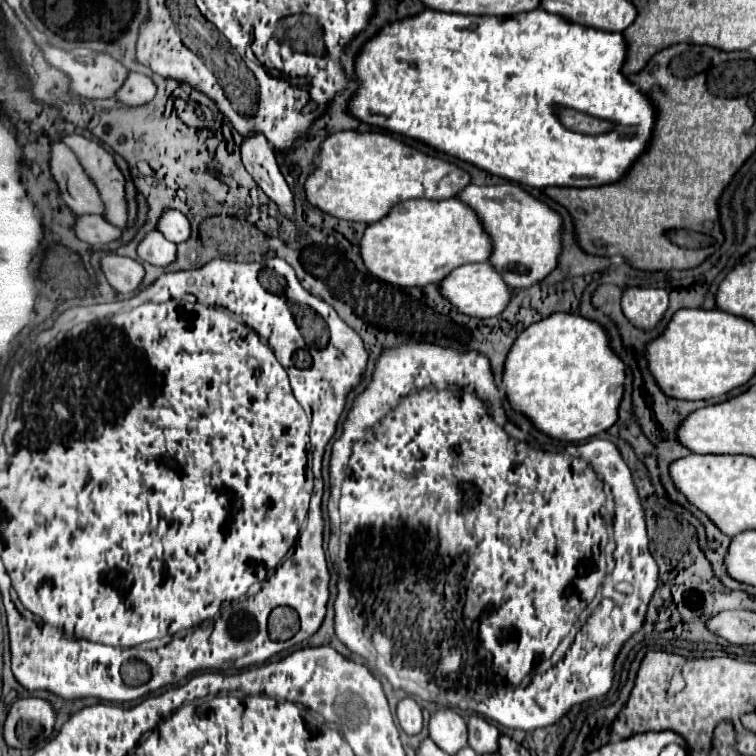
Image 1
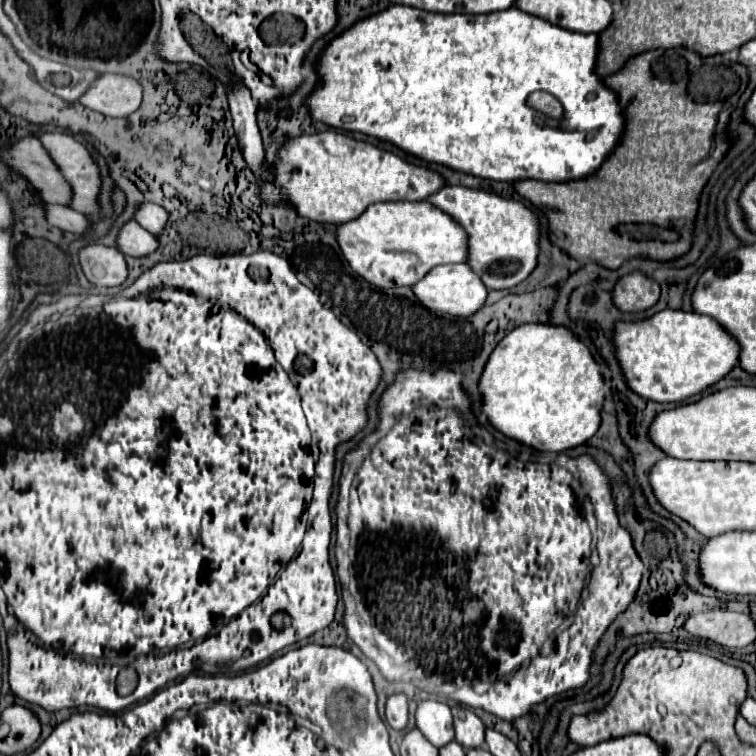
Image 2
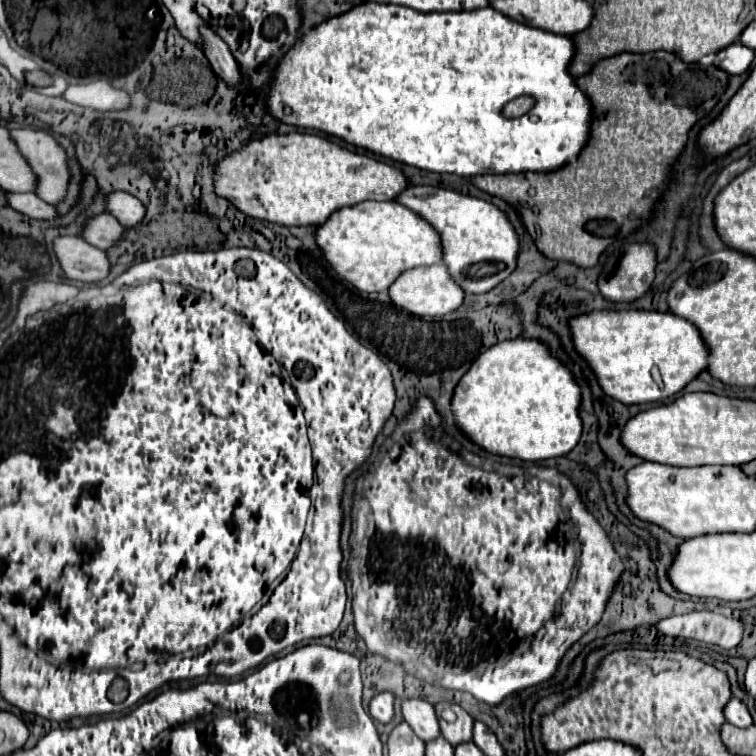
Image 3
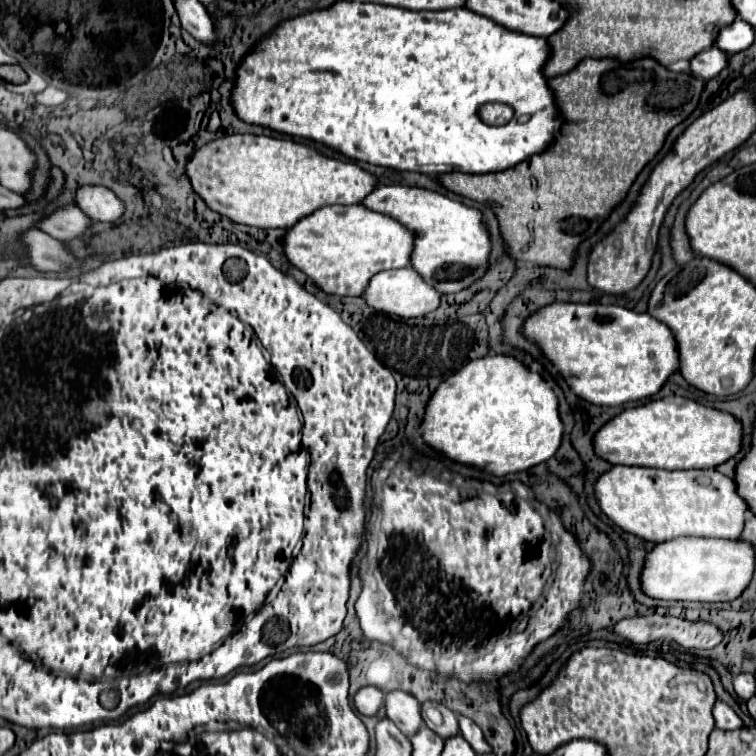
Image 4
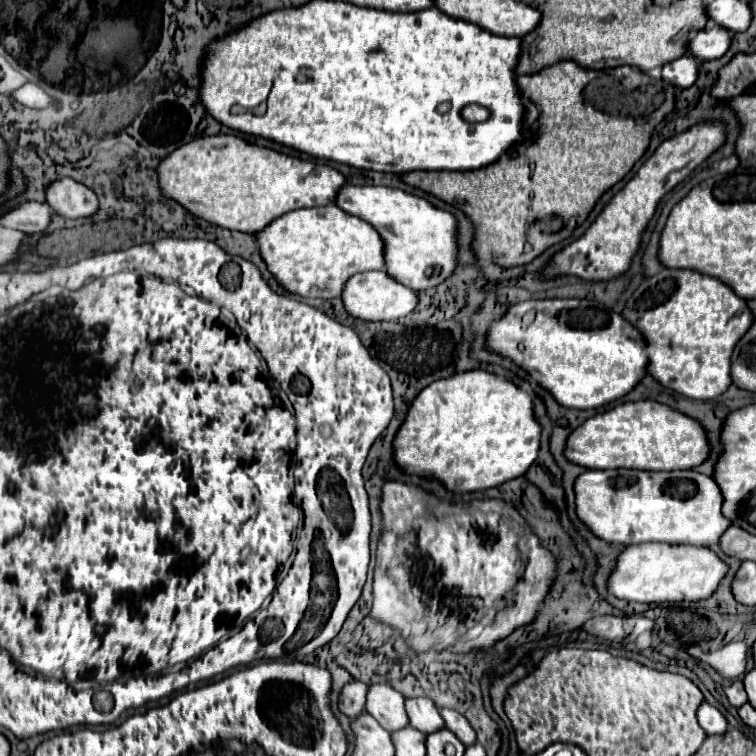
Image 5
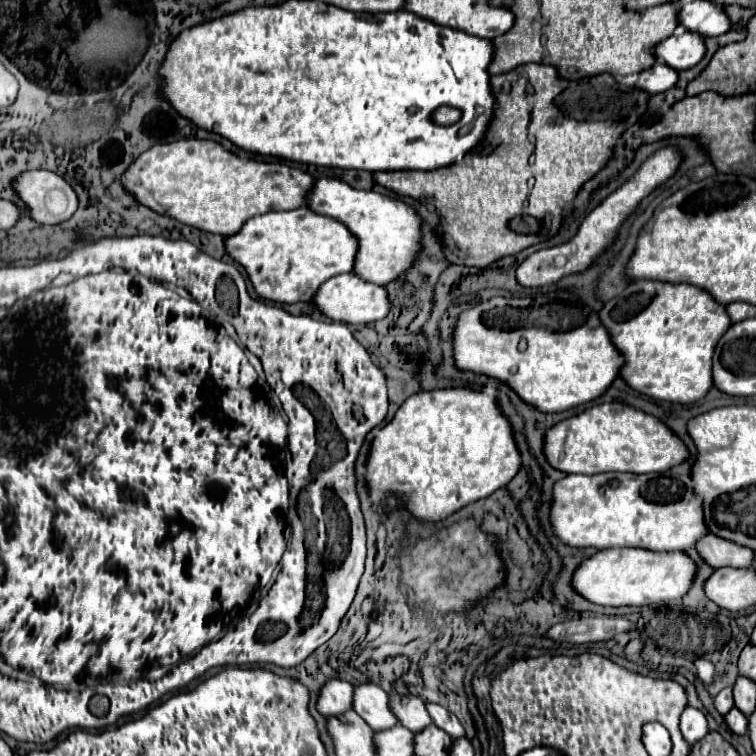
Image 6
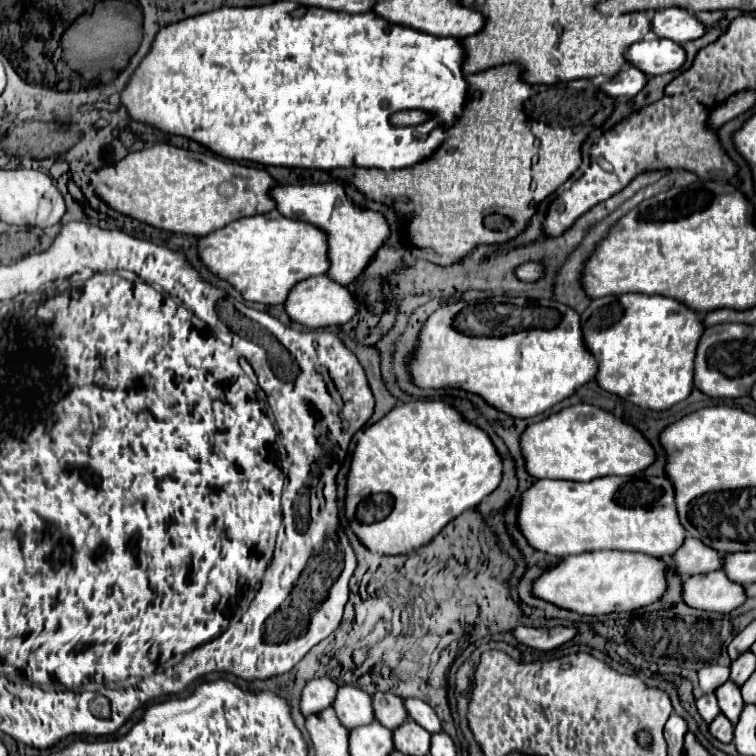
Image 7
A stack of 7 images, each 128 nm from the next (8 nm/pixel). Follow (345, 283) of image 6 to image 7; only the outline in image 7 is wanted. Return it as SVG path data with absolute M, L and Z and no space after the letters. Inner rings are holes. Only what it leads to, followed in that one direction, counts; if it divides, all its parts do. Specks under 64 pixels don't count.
M314 276L304 282L298 282L288 300L286 300L286 312L300 324L310 328L326 328L326 326L342 326L350 322L360 312L358 298L344 286L336 284L328 276Z

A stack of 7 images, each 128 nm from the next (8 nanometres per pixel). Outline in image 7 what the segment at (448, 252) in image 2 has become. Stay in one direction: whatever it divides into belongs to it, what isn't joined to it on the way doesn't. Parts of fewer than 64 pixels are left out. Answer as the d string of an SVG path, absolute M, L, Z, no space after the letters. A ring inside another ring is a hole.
M278 210L246 216L226 228L204 236L198 244L202 262L220 278L234 284L242 298L262 304L284 304L292 284L308 276L328 274L328 234L302 220L282 216Z

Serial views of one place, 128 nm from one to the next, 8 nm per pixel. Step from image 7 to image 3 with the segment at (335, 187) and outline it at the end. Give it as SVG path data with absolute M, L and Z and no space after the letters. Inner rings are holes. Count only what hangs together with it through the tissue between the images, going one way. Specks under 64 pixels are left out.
M410 186L396 198L396 202L424 216L440 232L444 244L444 264L466 292L490 292L516 270L520 238L506 212L498 206L482 198L436 186Z

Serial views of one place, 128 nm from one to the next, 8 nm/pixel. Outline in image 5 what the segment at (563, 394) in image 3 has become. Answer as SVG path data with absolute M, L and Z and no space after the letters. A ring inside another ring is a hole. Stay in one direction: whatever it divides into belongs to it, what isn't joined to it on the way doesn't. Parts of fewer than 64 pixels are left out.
M468 370L432 382L414 398L406 422L400 426L394 438L394 456L396 462L410 474L438 478L452 492L476 492L522 476L538 458L540 438L542 426L536 420L534 402L526 390L504 376L496 376L486 370Z

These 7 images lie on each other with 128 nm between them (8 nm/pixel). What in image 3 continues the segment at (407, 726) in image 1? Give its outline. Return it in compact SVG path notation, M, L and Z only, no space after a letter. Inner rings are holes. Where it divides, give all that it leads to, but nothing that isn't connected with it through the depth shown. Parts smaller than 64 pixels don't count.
M390 692L378 694L370 702L370 714L372 714L372 718L380 720L382 724L392 722L392 718L394 718L394 694L390 694Z

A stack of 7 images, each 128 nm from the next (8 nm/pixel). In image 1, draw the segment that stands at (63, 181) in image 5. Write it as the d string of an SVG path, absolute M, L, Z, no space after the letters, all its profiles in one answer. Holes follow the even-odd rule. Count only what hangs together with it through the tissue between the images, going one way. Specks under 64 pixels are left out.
M166 210L158 224L158 230L174 244L186 242L192 236L192 226L190 226L188 218L178 210Z

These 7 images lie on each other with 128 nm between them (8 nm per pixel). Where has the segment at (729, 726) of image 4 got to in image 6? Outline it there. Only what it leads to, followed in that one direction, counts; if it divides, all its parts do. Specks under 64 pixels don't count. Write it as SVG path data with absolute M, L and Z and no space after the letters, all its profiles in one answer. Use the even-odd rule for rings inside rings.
M686 708L682 718L680 718L680 730L684 734L684 738L688 740L688 744L696 744L696 740L702 740L708 732L710 732L710 726L708 726L708 716L704 710L698 710L698 708Z

